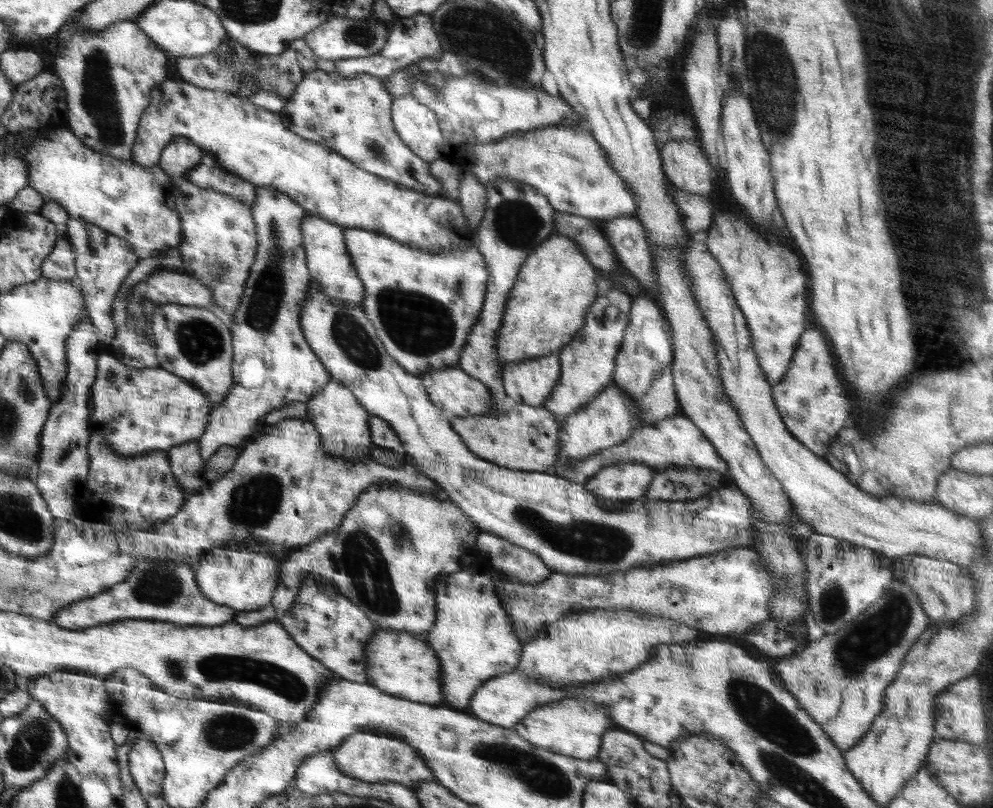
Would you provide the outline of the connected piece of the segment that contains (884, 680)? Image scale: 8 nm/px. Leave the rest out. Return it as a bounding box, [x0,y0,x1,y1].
[775,565,932,752]

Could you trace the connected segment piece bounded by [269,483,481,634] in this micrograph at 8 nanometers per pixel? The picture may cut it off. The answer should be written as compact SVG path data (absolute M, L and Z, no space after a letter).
M380 483L370 486L342 522L318 540L293 550L279 566L279 585L269 602L279 617L294 602L297 589L312 574L328 581L337 592L355 604L372 622L381 628L404 633L426 634L436 622L435 578L440 573L455 573L466 568L472 558L480 554L477 536L480 532L472 519L450 500L438 500L428 494Z

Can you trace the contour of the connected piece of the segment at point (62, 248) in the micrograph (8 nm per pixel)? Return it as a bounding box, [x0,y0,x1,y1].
[42,229,78,282]

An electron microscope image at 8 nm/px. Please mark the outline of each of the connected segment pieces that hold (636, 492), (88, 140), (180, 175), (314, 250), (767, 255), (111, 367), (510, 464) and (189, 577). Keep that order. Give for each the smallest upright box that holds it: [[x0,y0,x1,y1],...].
[[584,462,652,501],[53,10,168,161],[159,136,202,182],[301,215,365,305],[706,207,809,387],[90,351,211,458],[450,403,563,472],[52,558,238,631]]

